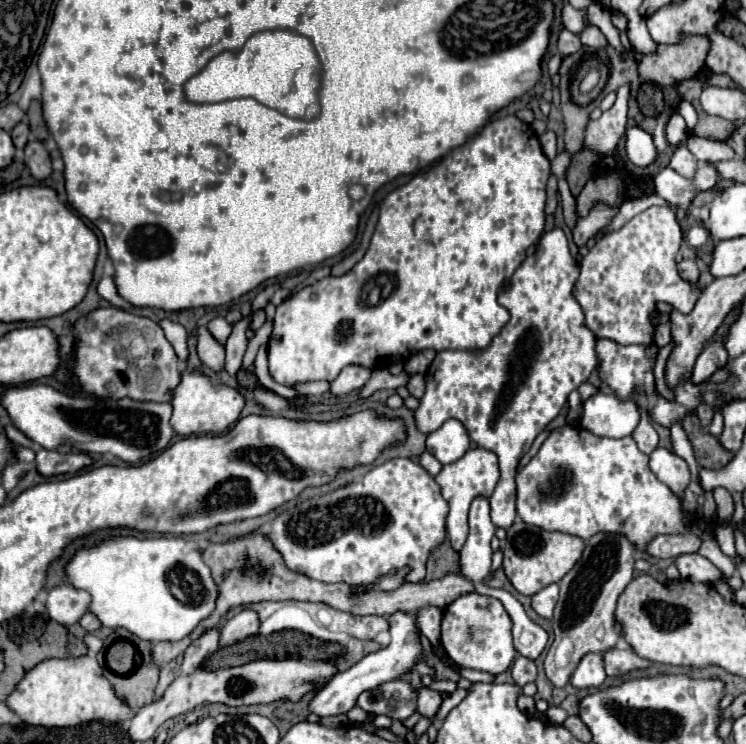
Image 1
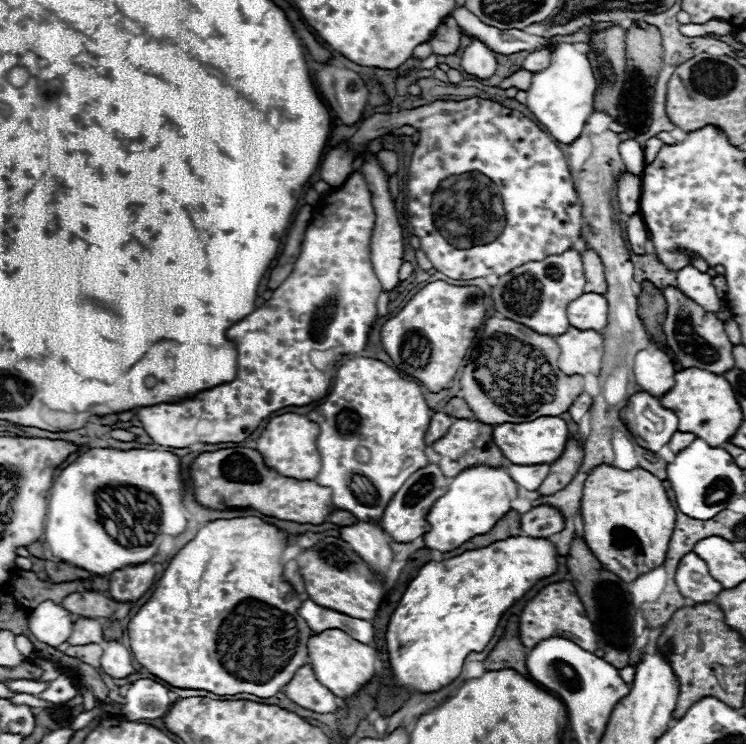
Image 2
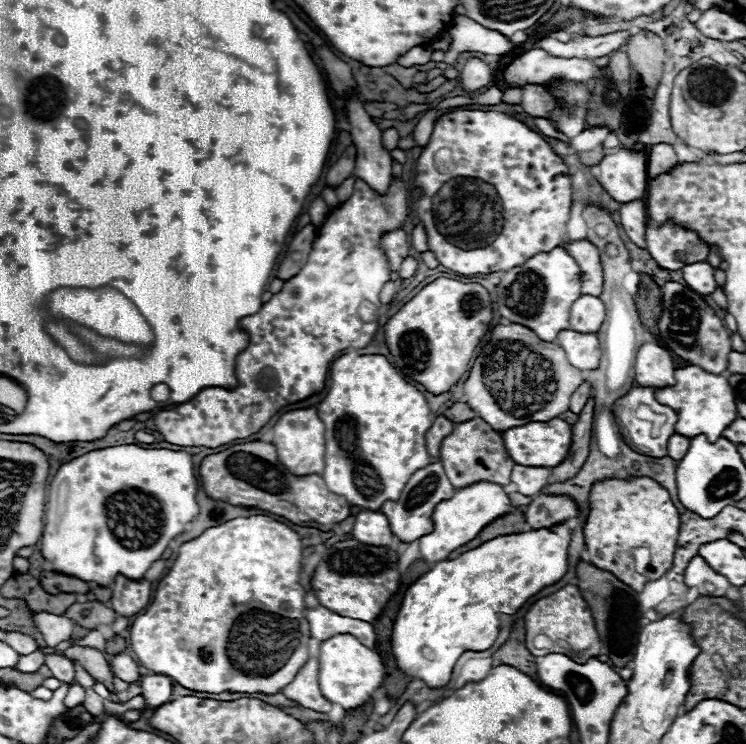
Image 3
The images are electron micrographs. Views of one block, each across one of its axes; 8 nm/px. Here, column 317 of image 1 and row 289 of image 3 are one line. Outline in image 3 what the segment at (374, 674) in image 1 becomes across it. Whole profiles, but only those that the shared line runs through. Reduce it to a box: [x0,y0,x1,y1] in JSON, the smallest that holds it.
[682,260,716,294]

